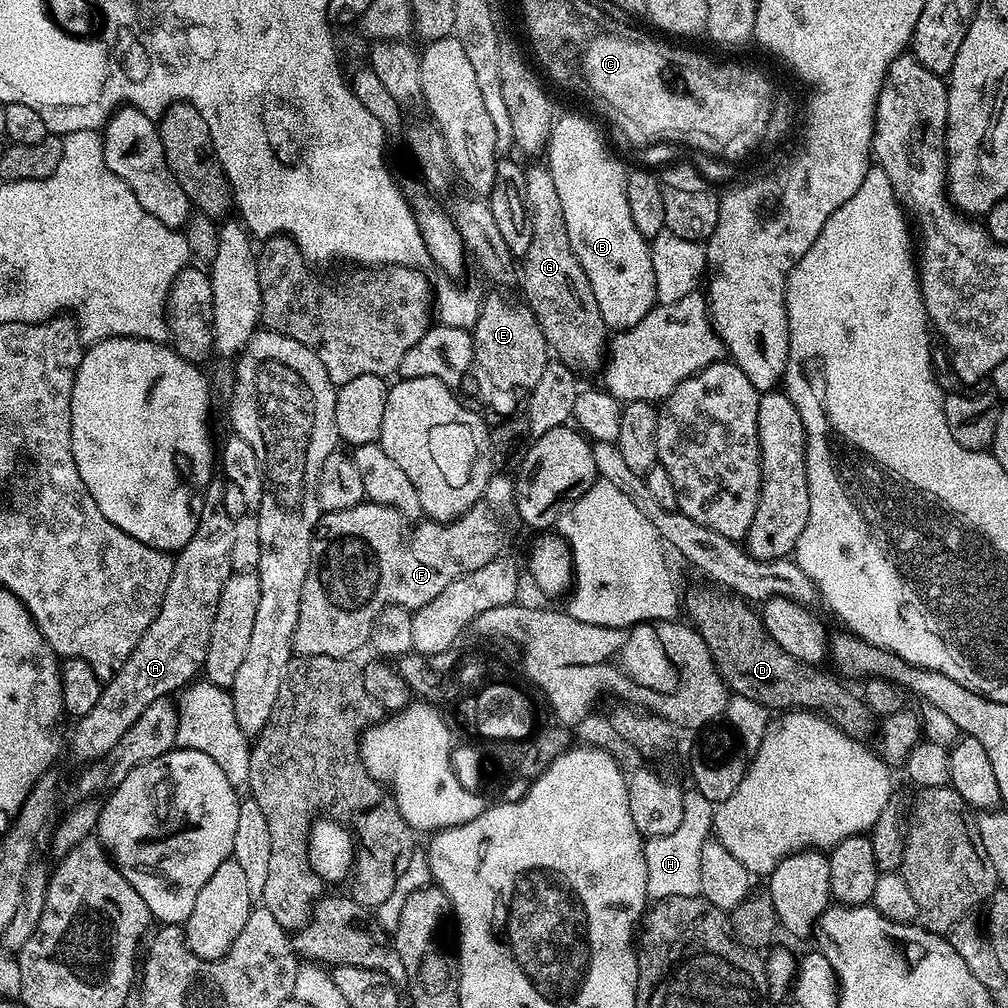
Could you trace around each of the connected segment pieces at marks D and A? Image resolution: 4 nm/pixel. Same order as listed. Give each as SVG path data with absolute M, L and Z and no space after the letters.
M696 584L688 593L683 593L682 612L687 623L702 634L702 642L706 642L706 650L710 650L710 658L714 658L714 666L728 685L729 693L754 698L754 702L769 710L818 712L830 723L837 724L848 736L864 738L871 728L873 731L871 710L857 693L855 696L844 685L847 683L839 675L823 672L823 667L786 654L786 650L770 638L764 629L761 613L757 609L755 612L749 601L727 590L704 584Z
M214 478L208 484L194 538L175 553L170 586L166 586L166 598L162 598L156 620L150 622L146 634L142 634L138 646L134 646L130 658L126 658L122 670L101 687L94 710L75 721L72 752L84 760L80 762L91 762L106 755L118 738L142 718L142 710L146 710L150 702L179 693L201 675L222 586L226 586L233 574L230 550L234 546L235 529L234 520L223 505L224 486L225 481L220 478Z

